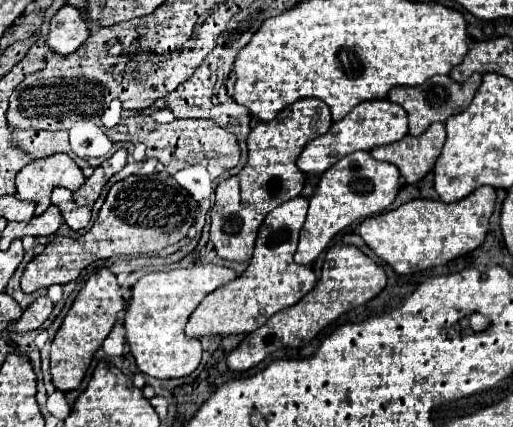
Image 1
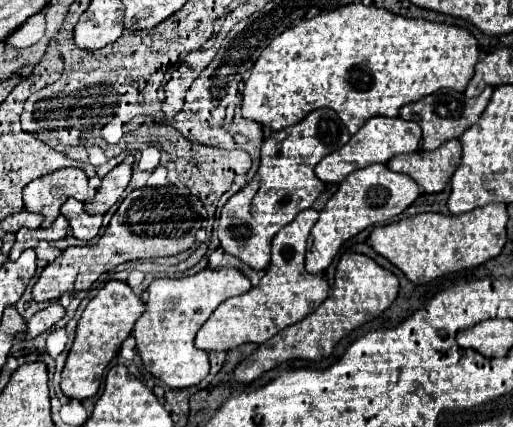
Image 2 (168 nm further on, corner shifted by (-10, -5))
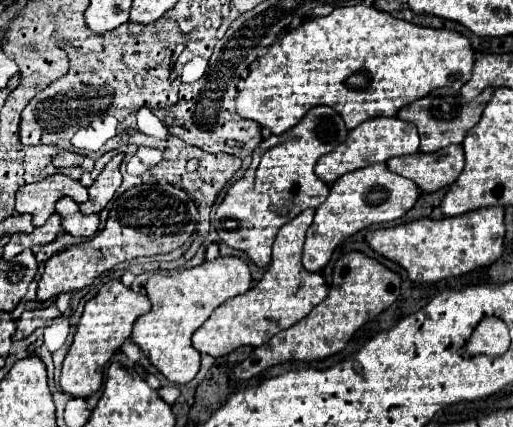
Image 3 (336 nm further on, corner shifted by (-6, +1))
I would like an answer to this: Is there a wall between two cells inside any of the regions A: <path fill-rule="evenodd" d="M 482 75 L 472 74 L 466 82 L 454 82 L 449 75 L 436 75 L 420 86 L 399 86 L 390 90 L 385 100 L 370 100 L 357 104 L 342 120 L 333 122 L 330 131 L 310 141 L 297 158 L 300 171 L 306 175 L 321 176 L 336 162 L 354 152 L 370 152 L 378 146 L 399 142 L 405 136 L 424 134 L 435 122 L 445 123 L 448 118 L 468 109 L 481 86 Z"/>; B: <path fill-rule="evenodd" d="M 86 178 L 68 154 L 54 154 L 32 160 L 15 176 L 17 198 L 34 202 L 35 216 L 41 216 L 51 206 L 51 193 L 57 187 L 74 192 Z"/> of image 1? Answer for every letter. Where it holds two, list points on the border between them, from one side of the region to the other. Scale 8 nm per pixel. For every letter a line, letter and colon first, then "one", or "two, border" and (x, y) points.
A: two, border (386, 99), (397, 103), (405, 112), (409, 134)
B: one

